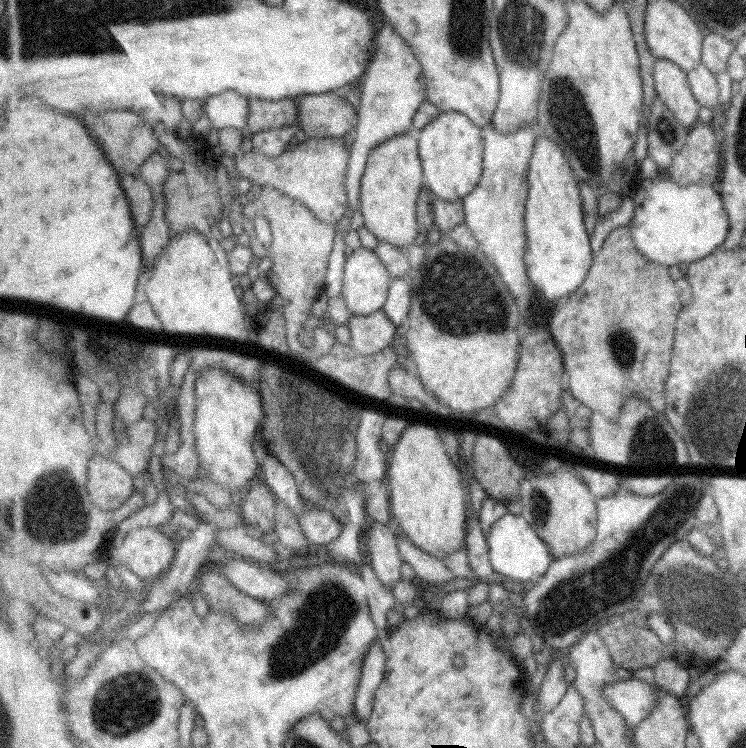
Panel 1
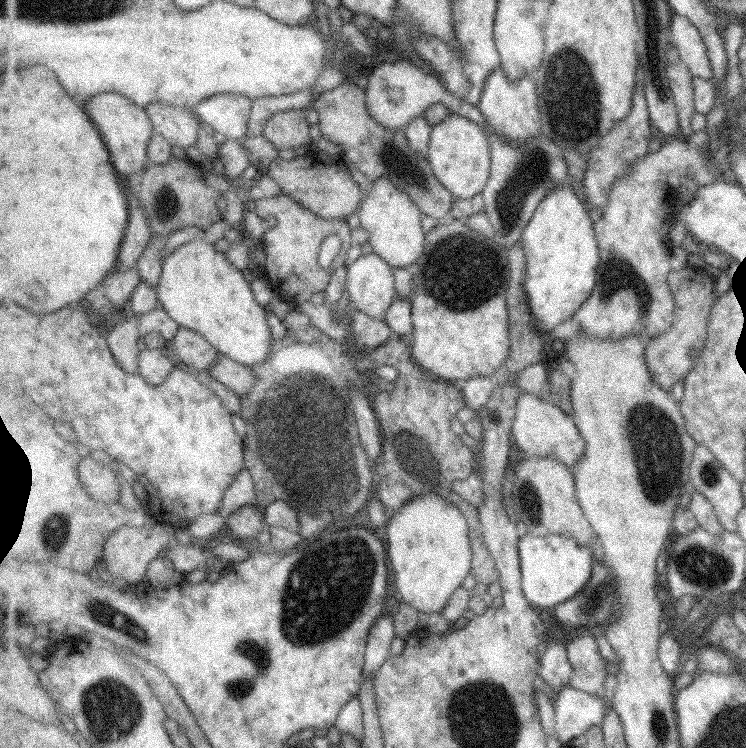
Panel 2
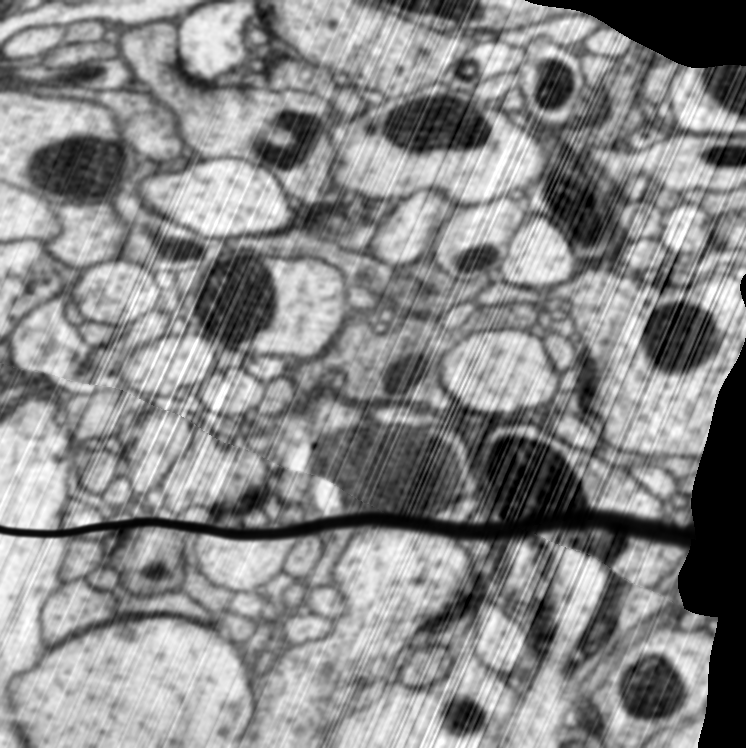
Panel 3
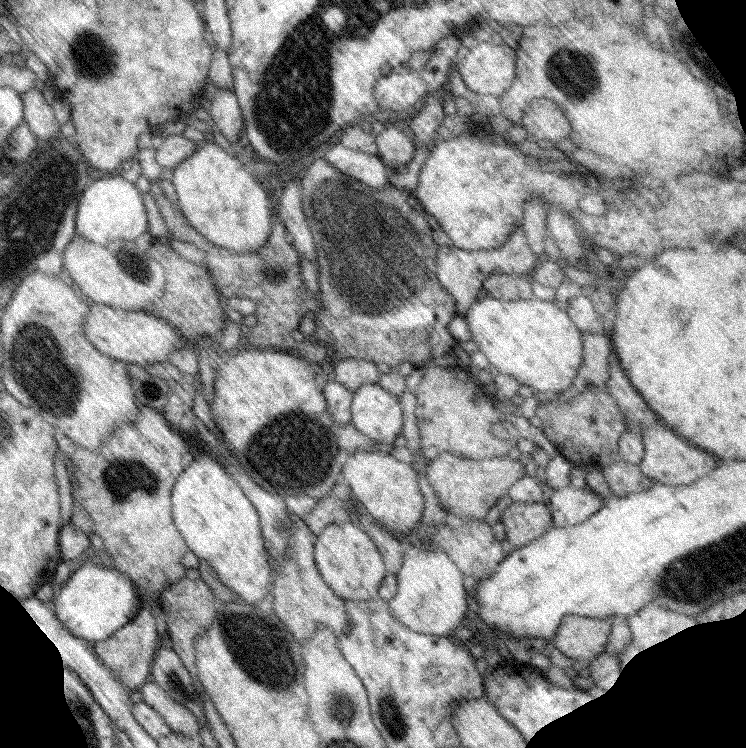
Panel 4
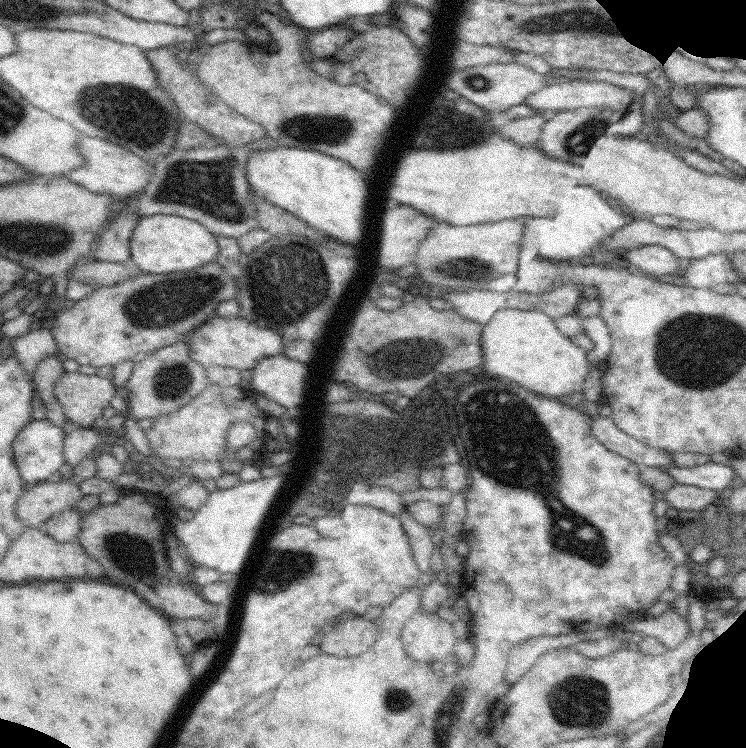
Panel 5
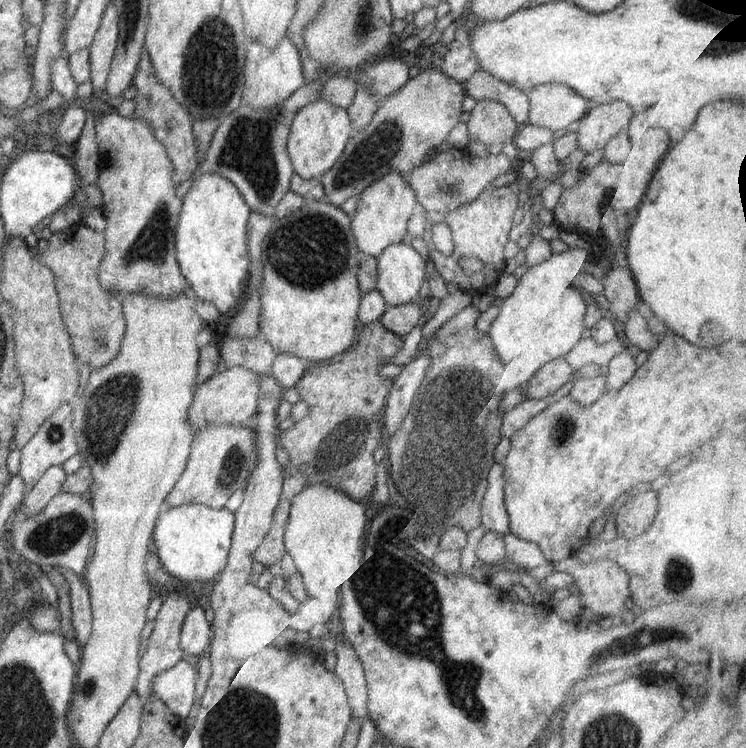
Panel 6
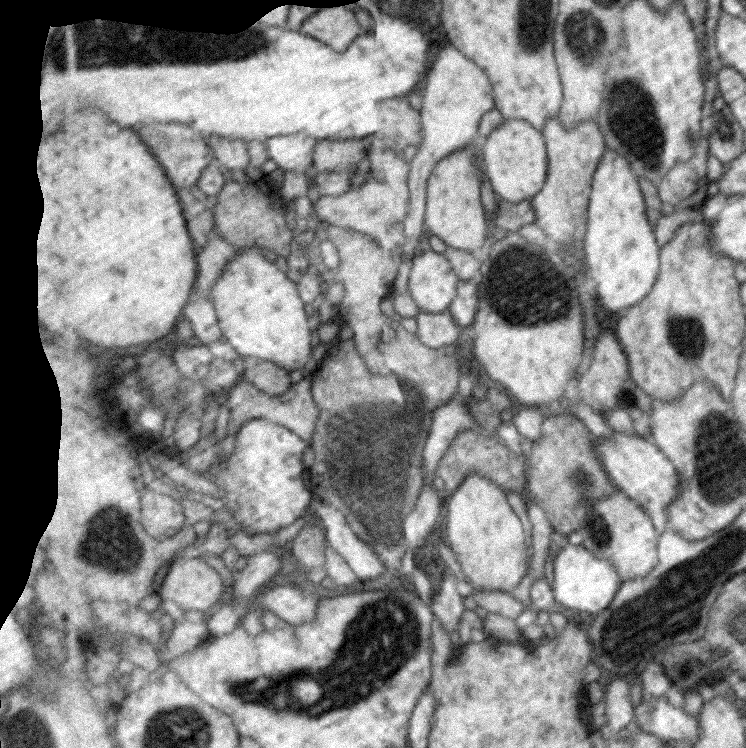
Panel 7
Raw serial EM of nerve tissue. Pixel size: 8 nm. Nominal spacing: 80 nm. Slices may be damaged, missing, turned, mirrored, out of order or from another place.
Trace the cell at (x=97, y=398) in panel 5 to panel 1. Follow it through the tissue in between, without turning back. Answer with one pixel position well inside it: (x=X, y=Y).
(x=265, y=115)

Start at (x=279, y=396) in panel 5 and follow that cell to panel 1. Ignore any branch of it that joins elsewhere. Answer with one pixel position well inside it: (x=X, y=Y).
(x=366, y=287)

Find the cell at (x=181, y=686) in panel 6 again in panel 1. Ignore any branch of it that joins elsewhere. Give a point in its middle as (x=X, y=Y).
(x=636, y=700)

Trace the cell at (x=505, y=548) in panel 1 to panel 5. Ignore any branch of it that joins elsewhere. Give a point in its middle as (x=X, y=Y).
(x=575, y=219)

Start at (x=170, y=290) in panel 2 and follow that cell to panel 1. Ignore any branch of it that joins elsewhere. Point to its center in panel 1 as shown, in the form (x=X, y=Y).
(x=201, y=309)

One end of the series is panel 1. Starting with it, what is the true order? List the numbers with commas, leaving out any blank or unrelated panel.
1, 7, 4, 3, 2, 6, 5

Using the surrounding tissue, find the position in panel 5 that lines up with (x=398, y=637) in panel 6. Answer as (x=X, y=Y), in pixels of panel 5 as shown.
(x=550, y=462)

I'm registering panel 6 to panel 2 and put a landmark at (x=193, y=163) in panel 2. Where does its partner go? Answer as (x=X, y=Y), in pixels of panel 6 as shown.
(x=583, y=160)

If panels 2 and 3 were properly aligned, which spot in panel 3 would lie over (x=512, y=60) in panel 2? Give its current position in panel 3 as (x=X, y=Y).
(x=28, y=226)

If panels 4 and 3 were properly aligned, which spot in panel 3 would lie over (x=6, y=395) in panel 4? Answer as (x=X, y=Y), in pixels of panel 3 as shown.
(x=437, y=78)

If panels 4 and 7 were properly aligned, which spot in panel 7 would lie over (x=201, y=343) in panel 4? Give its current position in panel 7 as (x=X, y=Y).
(x=562, y=420)

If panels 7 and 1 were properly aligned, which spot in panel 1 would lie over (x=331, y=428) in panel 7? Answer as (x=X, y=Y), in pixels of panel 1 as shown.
(x=281, y=384)

